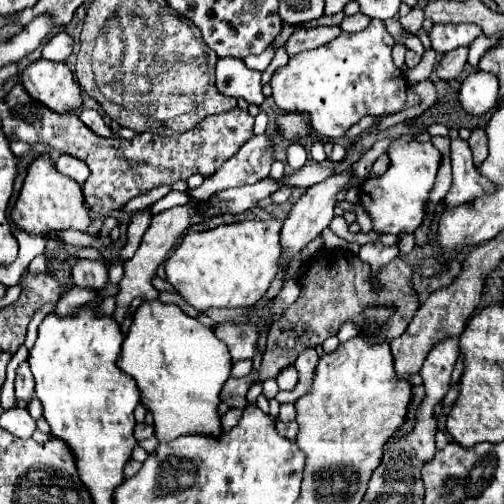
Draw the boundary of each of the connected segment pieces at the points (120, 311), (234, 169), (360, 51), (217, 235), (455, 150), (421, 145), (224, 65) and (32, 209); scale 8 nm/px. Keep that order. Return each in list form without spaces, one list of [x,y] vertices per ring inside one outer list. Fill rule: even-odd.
[[[195,202],[187,204],[187,206],[175,206],[171,210],[163,210],[161,214],[155,214],[153,220],[151,220],[151,226],[147,228],[147,232],[143,234],[143,240],[135,252],[135,256],[131,260],[127,260],[123,264],[125,268],[125,274],[119,282],[119,292],[115,294],[115,312],[113,312],[113,318],[117,322],[123,322],[125,320],[125,310],[127,306],[135,300],[135,298],[141,298],[141,300],[155,300],[159,296],[159,290],[153,286],[153,278],[155,278],[155,272],[157,272],[157,266],[167,258],[167,254],[171,252],[171,248],[177,244],[179,236],[193,224],[199,224],[199,212],[197,212],[197,206]]]
[[[265,132],[253,136],[231,160],[227,160],[213,176],[205,178],[205,182],[199,188],[189,190],[189,194],[193,200],[207,200],[219,190],[255,184],[259,180],[269,178],[269,168],[273,162],[275,142],[271,134]]]
[[[371,20],[371,24],[357,34],[343,32],[341,36],[337,36],[325,46],[299,52],[291,56],[283,68],[275,70],[271,78],[273,100],[283,112],[309,112],[313,130],[327,138],[341,138],[353,124],[357,124],[367,114],[383,118],[393,112],[401,112],[405,108],[407,80],[405,80],[405,74],[393,64],[393,58],[391,58],[393,44],[395,42],[387,32],[385,22]]]
[[[275,218],[223,224],[201,232],[193,230],[167,260],[167,280],[197,312],[207,308],[249,308],[261,300],[279,272],[279,232],[281,222]]]
[[[463,138],[451,140],[451,164],[453,164],[453,186],[445,196],[445,206],[453,208],[491,192],[493,188],[491,182],[483,178],[473,164],[473,154],[469,150],[467,140]]]
[[[401,136],[391,144],[389,158],[391,164],[383,176],[363,180],[363,184],[359,186],[359,202],[371,216],[375,232],[379,234],[415,232],[423,222],[425,206],[435,186],[441,154],[431,142],[417,142],[411,136]]]
[[[221,58],[217,62],[217,90],[233,98],[245,98],[257,106],[265,100],[261,92],[261,72],[247,68],[243,60],[235,58]]]
[[[49,154],[39,156],[29,166],[19,200],[15,202],[15,208],[11,210],[11,220],[17,224],[17,228],[21,228],[29,234],[45,236],[45,238],[51,234],[57,234],[61,230],[69,230],[69,228],[87,232],[91,226],[91,218],[87,214],[87,208],[85,208],[81,186],[75,180],[61,176],[55,170],[53,162],[49,160]]]

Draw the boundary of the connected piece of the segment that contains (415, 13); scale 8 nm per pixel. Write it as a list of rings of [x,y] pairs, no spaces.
[[[411,8],[405,16],[399,18],[399,22],[411,32],[411,34],[417,34],[423,26],[423,12],[419,8]]]

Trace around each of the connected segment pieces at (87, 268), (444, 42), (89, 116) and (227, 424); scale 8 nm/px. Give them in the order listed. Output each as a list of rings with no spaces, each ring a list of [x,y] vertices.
[[[77,260],[73,266],[73,284],[99,290],[107,284],[107,266],[101,260]]]
[[[435,24],[429,38],[431,48],[439,54],[445,54],[459,46],[469,46],[475,38],[479,38],[483,30],[475,24]]]
[[[83,108],[81,114],[79,114],[79,118],[81,118],[83,124],[87,124],[87,126],[89,126],[93,132],[97,132],[99,136],[111,136],[111,130],[105,126],[103,116],[101,116],[97,110],[93,110],[93,108]]]
[[[239,408],[227,410],[227,412],[221,416],[221,432],[229,432],[229,430],[239,422],[239,416],[241,416],[241,410],[239,410]]]

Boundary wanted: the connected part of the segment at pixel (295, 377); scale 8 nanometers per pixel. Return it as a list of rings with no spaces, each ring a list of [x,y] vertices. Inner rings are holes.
[[[295,366],[283,368],[283,372],[279,372],[279,376],[277,376],[277,384],[281,390],[291,390],[291,388],[295,388],[297,382],[299,382],[299,374],[297,374]]]

